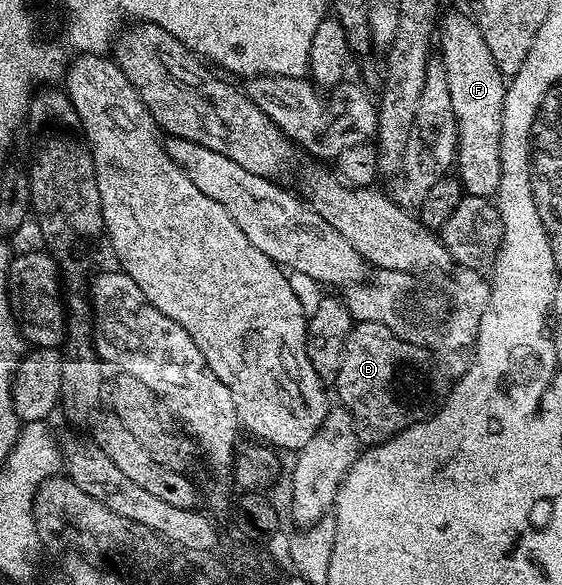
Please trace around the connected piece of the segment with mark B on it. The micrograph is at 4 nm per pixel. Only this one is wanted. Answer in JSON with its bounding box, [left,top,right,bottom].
[335,322,442,445]

